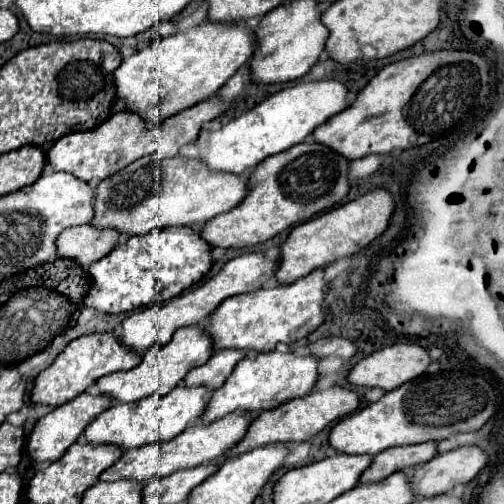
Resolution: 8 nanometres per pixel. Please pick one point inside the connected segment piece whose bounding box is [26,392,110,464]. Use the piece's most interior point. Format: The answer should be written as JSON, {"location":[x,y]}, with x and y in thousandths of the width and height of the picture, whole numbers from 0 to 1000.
{"location":[103,861]}

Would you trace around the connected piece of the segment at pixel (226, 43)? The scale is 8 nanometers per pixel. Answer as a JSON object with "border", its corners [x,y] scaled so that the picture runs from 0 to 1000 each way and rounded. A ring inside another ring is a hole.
{"border":[[[401,44],[385,56],[373,56],[349,71],[329,71],[290,95],[282,95],[274,107],[250,115],[226,143],[230,163],[230,198],[238,194],[246,202],[242,218],[254,218],[282,238],[294,242],[294,250],[321,246],[329,234],[361,222],[365,214],[377,214],[393,202],[405,202],[421,194],[437,171],[480,131],[492,123],[492,115],[504,103],[504,63],[492,60],[480,48],[429,48],[429,44]]]}

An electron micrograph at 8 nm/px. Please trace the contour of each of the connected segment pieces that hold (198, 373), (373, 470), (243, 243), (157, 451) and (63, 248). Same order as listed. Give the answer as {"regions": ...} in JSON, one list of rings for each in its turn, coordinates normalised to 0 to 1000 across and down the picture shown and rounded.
{"regions":[[[[444,694],[444,698],[425,698],[417,714],[385,734],[377,734],[365,746],[365,766],[409,766],[417,774],[437,770],[452,742],[460,742],[464,726],[488,706],[480,694]]],[[[841,877],[825,885],[786,885],[770,889],[742,905],[738,921],[722,940],[714,944],[714,956],[750,956],[758,948],[770,948],[782,937],[794,937],[802,929],[817,929],[829,921],[849,917],[865,905],[865,877]]],[[[595,282],[516,321],[492,353],[492,389],[484,401],[409,440],[393,464],[417,492],[488,492],[520,484],[567,452],[607,440],[671,405],[694,377],[690,325],[683,310],[639,286]]],[[[456,821],[452,829],[437,829],[421,841],[377,845],[373,853],[357,857],[349,869],[341,869],[333,877],[310,877],[310,881],[294,881],[294,885],[282,885],[270,893],[246,893],[238,913],[230,921],[222,921],[214,933],[206,933],[194,952],[198,956],[230,956],[230,952],[254,948],[254,952],[270,952],[282,960],[302,948],[333,944],[349,933],[413,921],[425,909],[444,905],[460,885],[468,885],[480,873],[480,865],[488,861],[488,849],[496,837],[500,837],[500,829],[492,821]]],[[[183,444],[143,448],[123,456],[111,476],[111,504],[155,520],[159,528],[187,524],[206,512],[234,480],[238,464],[226,456],[190,456]]]]}

